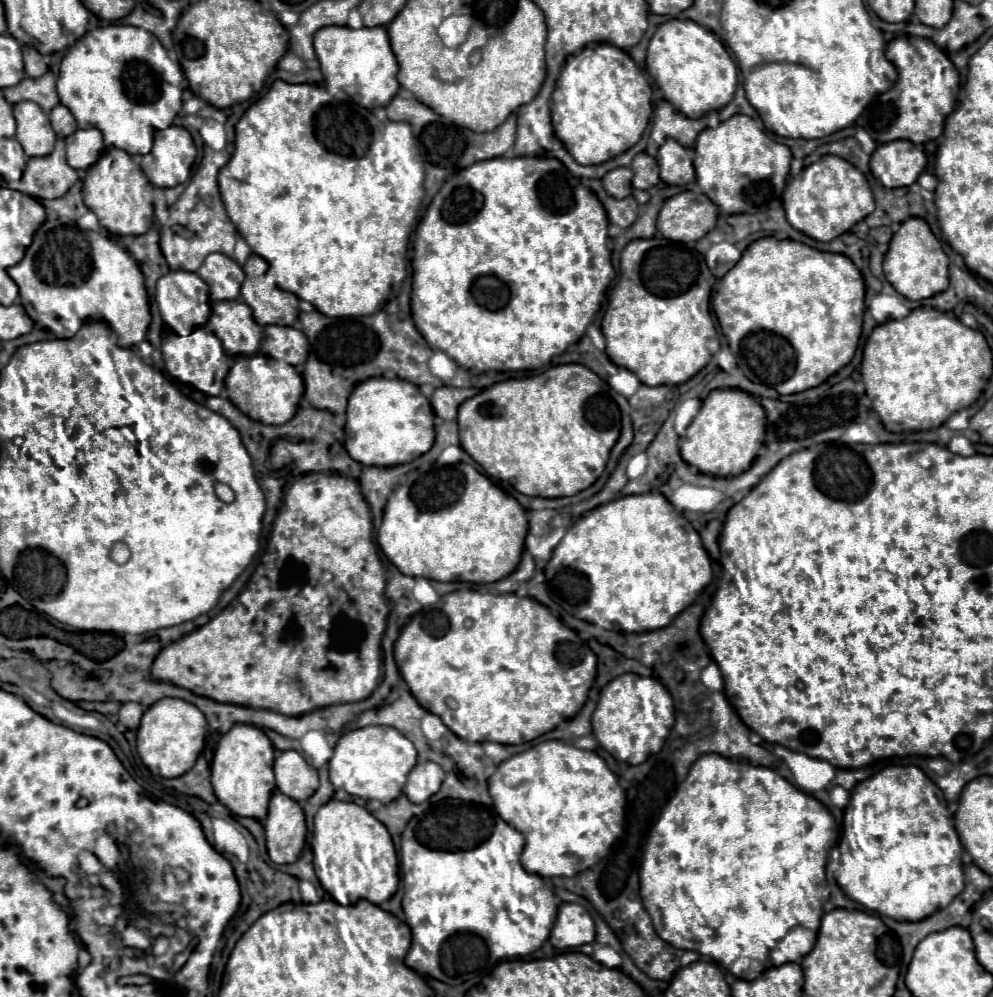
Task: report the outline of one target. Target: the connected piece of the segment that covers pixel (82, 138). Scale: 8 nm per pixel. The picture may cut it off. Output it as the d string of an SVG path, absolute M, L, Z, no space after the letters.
M77 129L73 135L65 139L67 147L67 163L73 169L87 169L97 161L97 157L103 151L103 137L101 131L91 129Z

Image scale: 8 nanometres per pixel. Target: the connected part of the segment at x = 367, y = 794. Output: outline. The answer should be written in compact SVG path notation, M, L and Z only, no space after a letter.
M363 727L353 729L335 745L335 753L329 761L329 779L335 787L345 789L353 797L365 801L389 803L403 791L409 771L417 763L417 751L413 743L393 727Z

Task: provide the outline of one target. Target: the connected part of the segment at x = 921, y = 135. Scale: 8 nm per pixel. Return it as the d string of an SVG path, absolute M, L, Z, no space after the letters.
M913 35L895 37L887 45L885 55L897 69L897 83L869 103L857 119L857 125L863 127L875 143L889 143L897 139L927 143L937 139L943 133L945 117L955 109L959 93L957 69L933 41Z

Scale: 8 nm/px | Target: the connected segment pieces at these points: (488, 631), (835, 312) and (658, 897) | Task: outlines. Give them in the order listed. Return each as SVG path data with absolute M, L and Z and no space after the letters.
M453 591L443 595L435 605L431 605L431 609L423 609L419 611L399 633L399 639L395 641L395 661L397 667L401 671L401 677L405 679L407 687L411 689L413 697L417 699L417 703L435 713L437 717L441 717L441 721L461 739L465 741L493 741L493 743L503 743L503 745L521 745L527 741L533 741L537 737L541 737L543 733L555 729L563 719L571 719L575 717L585 699L587 699L587 691L591 689L593 681L595 681L595 671L597 671L597 657L595 653L589 649L589 645L569 627L565 627L557 617L551 615L551 611L537 603L531 597L517 597L513 593L509 595L493 595L493 593L479 593L479 591Z
M763 237L763 239L753 241L745 249L745 253L739 259L739 263L719 281L717 293L713 297L713 311L715 311L717 319L719 319L723 335L727 337L729 349L737 357L737 365L745 373L745 377L751 379L753 383L761 383L761 385L773 387L779 395L791 395L791 393L801 393L801 391L807 391L807 389L813 389L813 387L821 385L827 377L831 377L833 373L837 373L841 367L845 367L853 359L855 349L859 345L859 335L861 335L863 309L865 309L863 299L865 299L865 283L863 283L861 273L857 271L857 267L851 263L849 257L837 255L837 253L823 253L823 251L817 251L813 247L807 247L807 245L791 241L791 239L779 241L775 237Z
M717 753L701 755L691 765L687 779L677 787L677 793L669 799L659 821L653 825L653 829L649 833L643 865L639 871L639 883L641 883L639 893L641 893L643 907L651 915L653 927L663 941L667 941L669 945L673 945L677 949L685 949L685 951L689 949L689 951L697 951L701 955L707 955L721 969L733 973L735 977L745 979L745 981L753 981L765 969L775 967L775 965L783 965L783 963L791 963L797 959L801 961L801 957L805 957L813 949L815 939L817 939L819 921L823 915L823 903L829 899L825 865L829 859L833 837L835 837L835 819L829 813L829 809L821 801L817 801L815 797L795 789L777 771L773 771L769 767L755 767L745 761L731 761L731 759L717 755Z

